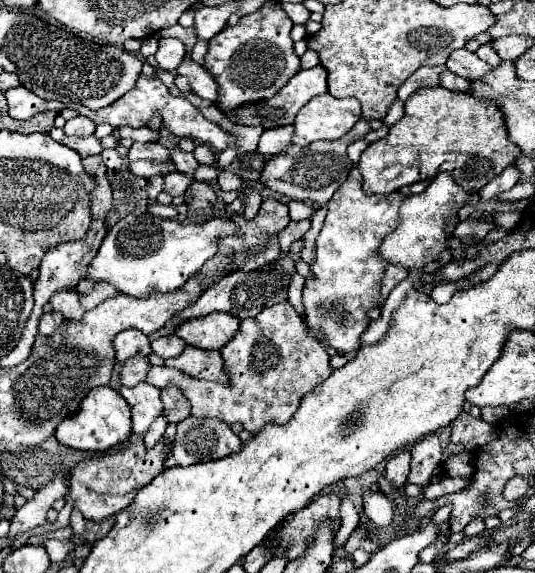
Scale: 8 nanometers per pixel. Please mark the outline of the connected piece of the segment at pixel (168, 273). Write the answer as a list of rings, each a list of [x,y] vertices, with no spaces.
[[[136,210],[120,218],[106,236],[104,244],[92,258],[86,270],[88,280],[106,280],[118,292],[144,298],[152,290],[172,292],[194,276],[208,258],[218,252],[216,238],[232,236],[236,226],[228,218],[214,218],[202,224],[178,224],[174,220],[158,218]]]

